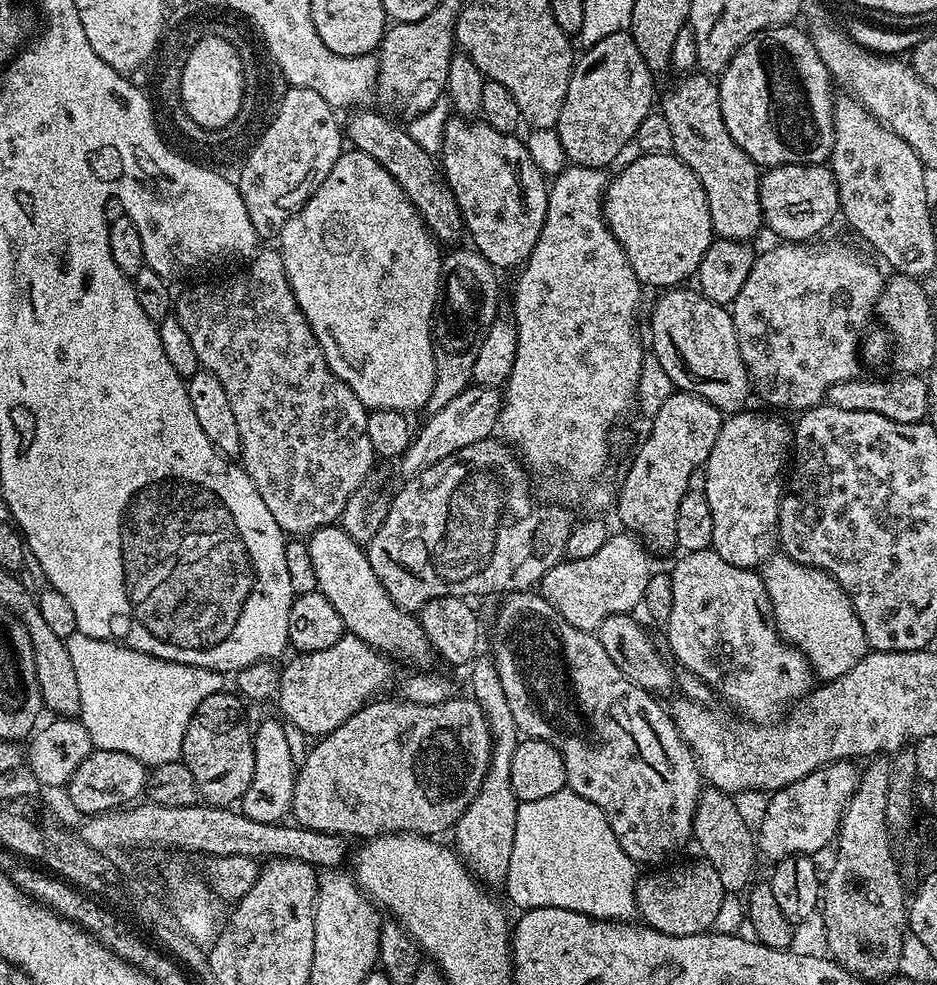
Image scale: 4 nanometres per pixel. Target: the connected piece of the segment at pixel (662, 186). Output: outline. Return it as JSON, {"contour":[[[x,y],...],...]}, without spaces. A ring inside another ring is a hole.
{"contour":[[[640,154],[637,160],[632,160],[617,176],[613,175],[607,189],[604,193],[604,220],[608,223],[608,228],[614,234],[614,238],[622,246],[622,250],[626,254],[626,258],[630,262],[630,266],[634,270],[634,274],[640,280],[641,285],[648,284],[655,290],[667,290],[685,283],[684,279],[695,277],[698,266],[702,262],[702,254],[706,254],[708,247],[712,245],[714,233],[712,223],[710,222],[710,206],[706,202],[706,194],[702,190],[702,186],[698,182],[698,178],[690,171],[687,166],[681,162],[674,154]]]}

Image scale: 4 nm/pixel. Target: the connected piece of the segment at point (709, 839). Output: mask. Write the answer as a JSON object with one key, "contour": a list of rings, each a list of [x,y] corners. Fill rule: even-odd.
{"contour":[[[705,787],[698,798],[698,806],[694,810],[691,839],[701,848],[703,859],[714,866],[718,878],[722,882],[725,893],[740,894],[753,883],[758,861],[756,837],[753,829],[748,829],[740,808],[729,793],[721,788]]]}

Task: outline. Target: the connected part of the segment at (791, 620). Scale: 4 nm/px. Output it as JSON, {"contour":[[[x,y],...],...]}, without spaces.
{"contour":[[[772,554],[762,565],[762,575],[764,589],[772,603],[772,621],[775,622],[776,629],[780,631],[781,640],[791,644],[808,659],[808,665],[821,681],[830,682],[846,674],[846,670],[850,670],[850,666],[857,664],[864,653],[869,651],[868,639],[862,630],[862,622],[850,598],[829,572],[799,564],[783,554],[777,554],[777,556]]]}

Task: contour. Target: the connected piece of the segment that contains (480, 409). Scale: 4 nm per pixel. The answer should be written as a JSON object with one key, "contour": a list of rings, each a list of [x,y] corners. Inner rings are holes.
{"contour":[[[470,386],[458,394],[442,410],[431,413],[421,428],[413,435],[412,441],[404,455],[399,457],[401,477],[416,476],[442,458],[462,450],[462,446],[474,446],[474,442],[489,439],[497,431],[500,423],[500,405],[502,392],[500,388]]]}

